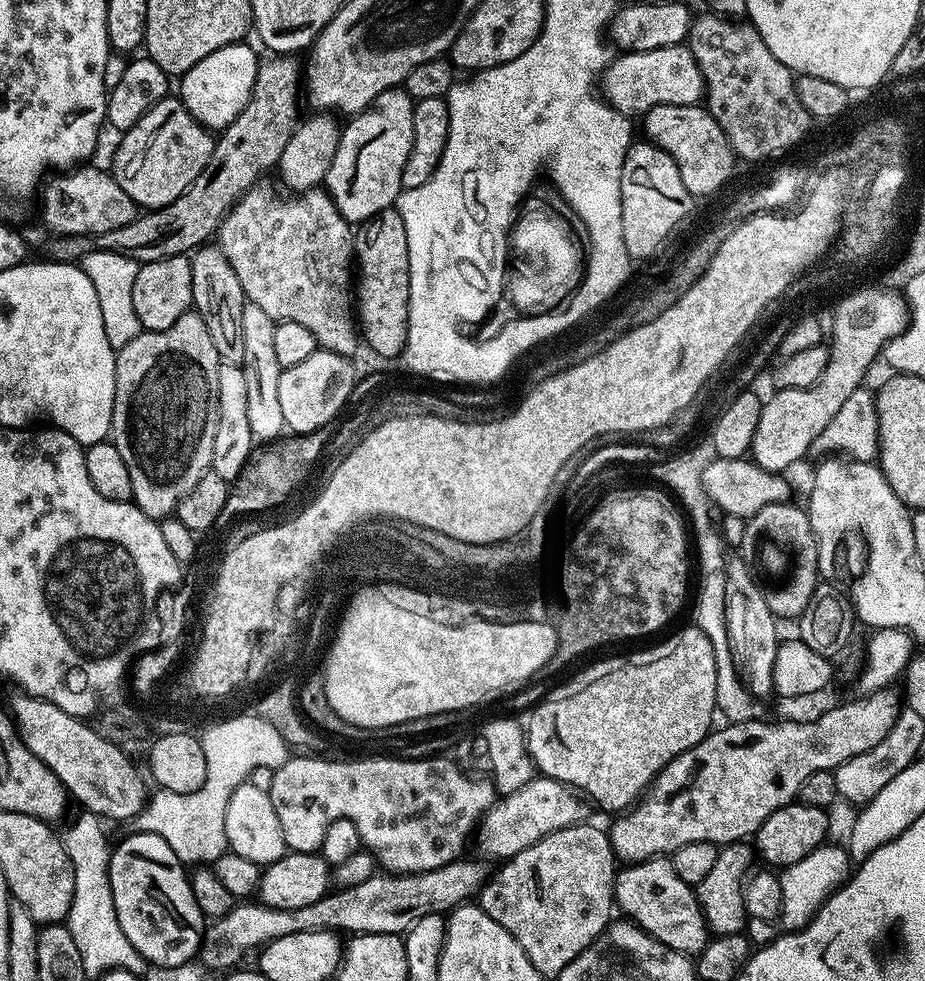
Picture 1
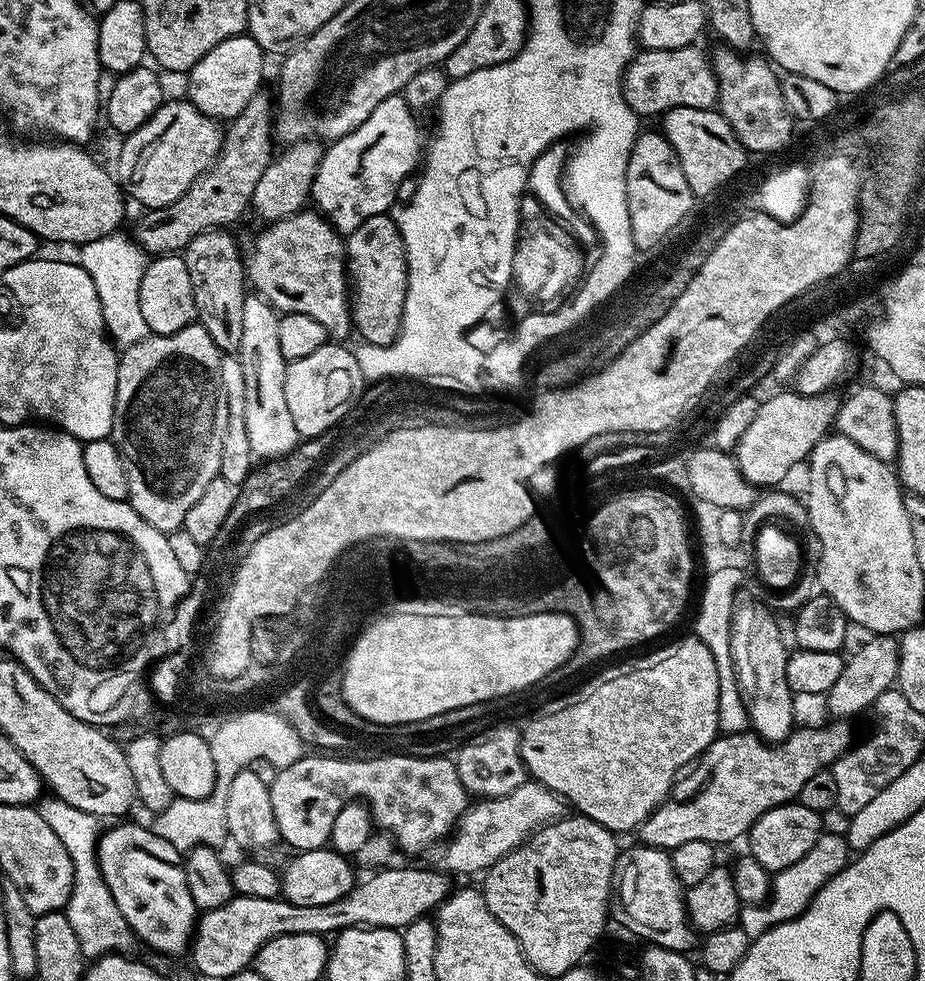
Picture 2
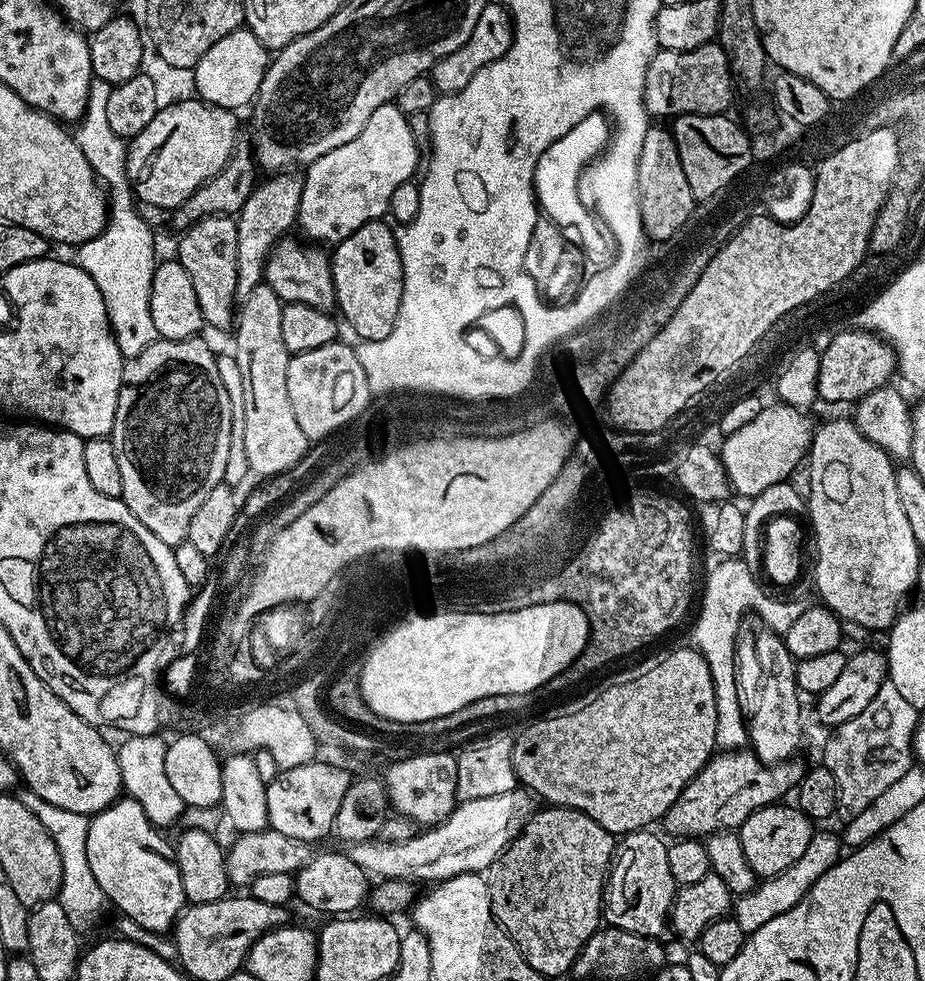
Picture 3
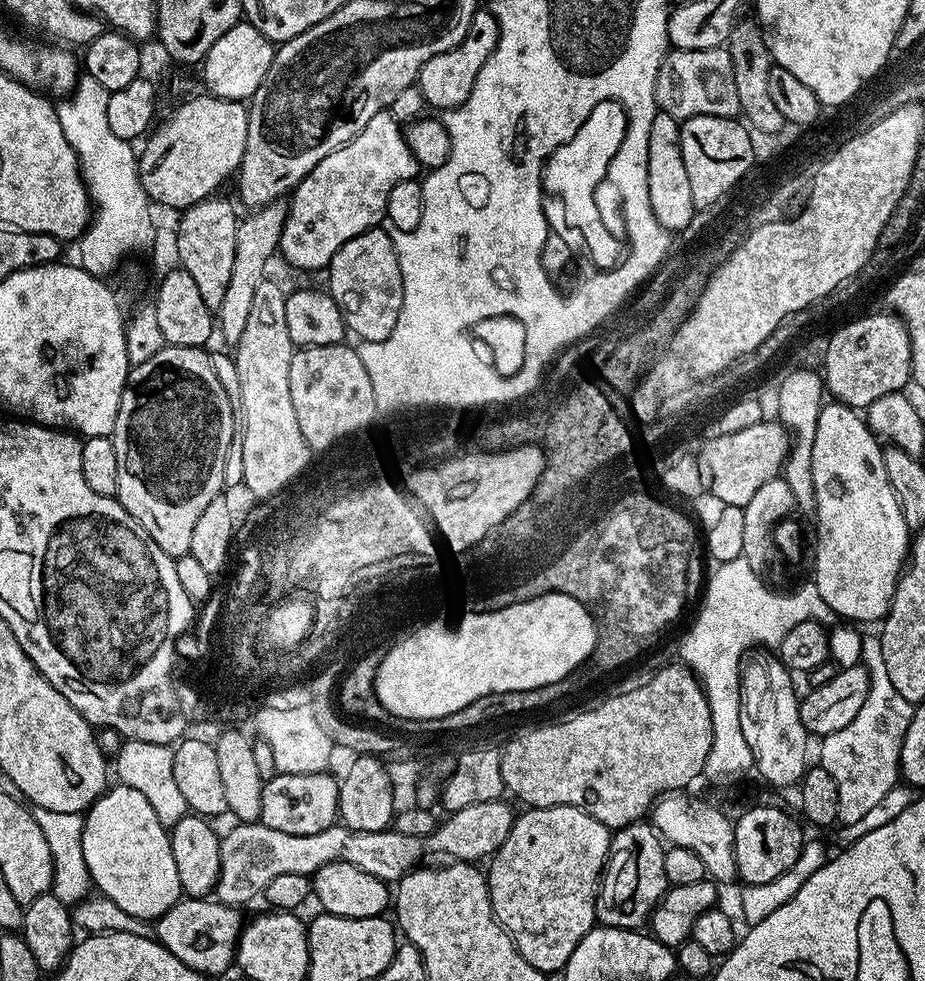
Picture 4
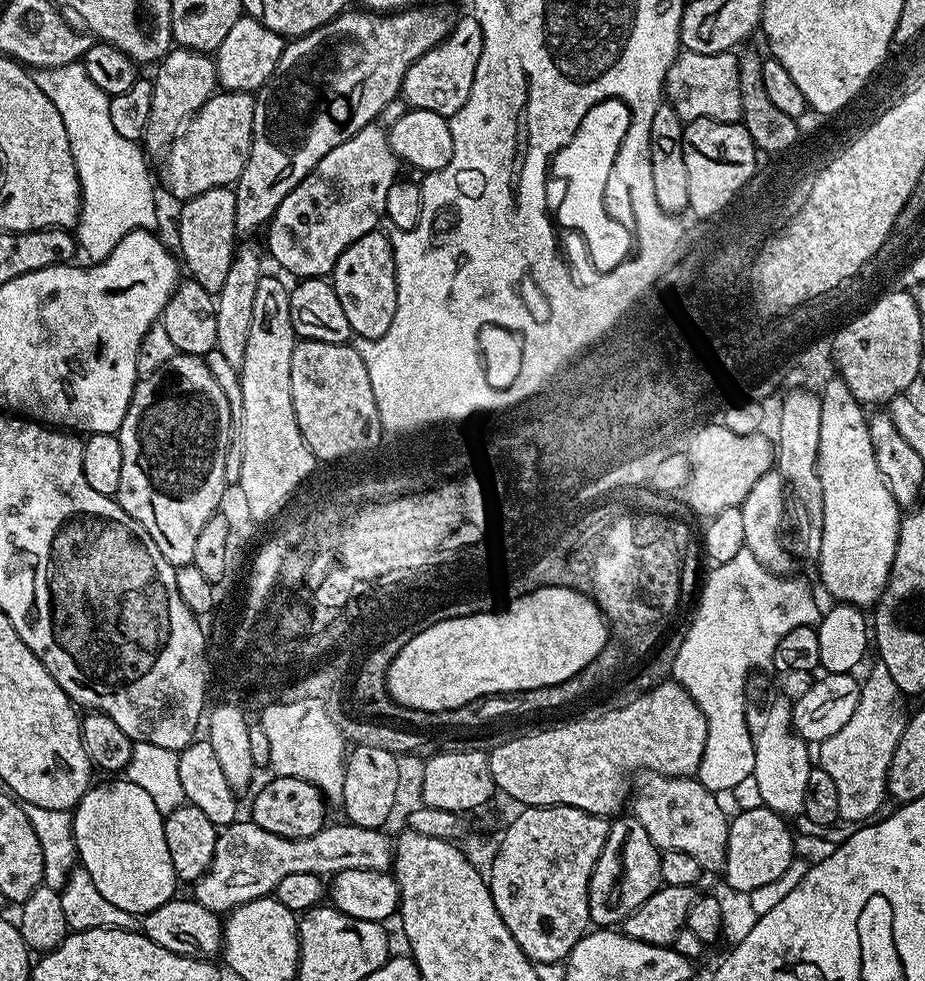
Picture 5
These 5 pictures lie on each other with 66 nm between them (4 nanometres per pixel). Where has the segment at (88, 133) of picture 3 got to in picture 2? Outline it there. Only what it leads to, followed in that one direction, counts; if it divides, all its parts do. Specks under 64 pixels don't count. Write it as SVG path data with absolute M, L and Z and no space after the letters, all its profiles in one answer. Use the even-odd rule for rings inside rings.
M120 235L98 238L83 245L81 252L84 253L78 257L78 263L82 270L86 270L86 274L90 274L90 282L94 282L108 339L117 349L123 350L142 342L150 335L146 318L142 314L142 305L138 302L138 292L142 290L142 276L150 256L131 235Z

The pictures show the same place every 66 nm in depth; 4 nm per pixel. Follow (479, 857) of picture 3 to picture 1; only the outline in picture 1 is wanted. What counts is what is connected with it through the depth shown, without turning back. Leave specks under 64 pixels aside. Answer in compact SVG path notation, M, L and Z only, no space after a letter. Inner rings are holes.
M533 776L530 782L526 782L526 786L522 786L522 790L514 790L514 794L497 799L482 817L474 832L474 844L480 847L479 855L484 858L493 856L497 862L503 862L534 846L534 842L558 830L569 828L574 820L573 817L568 817L568 811L576 799L577 793L567 784L549 776Z

